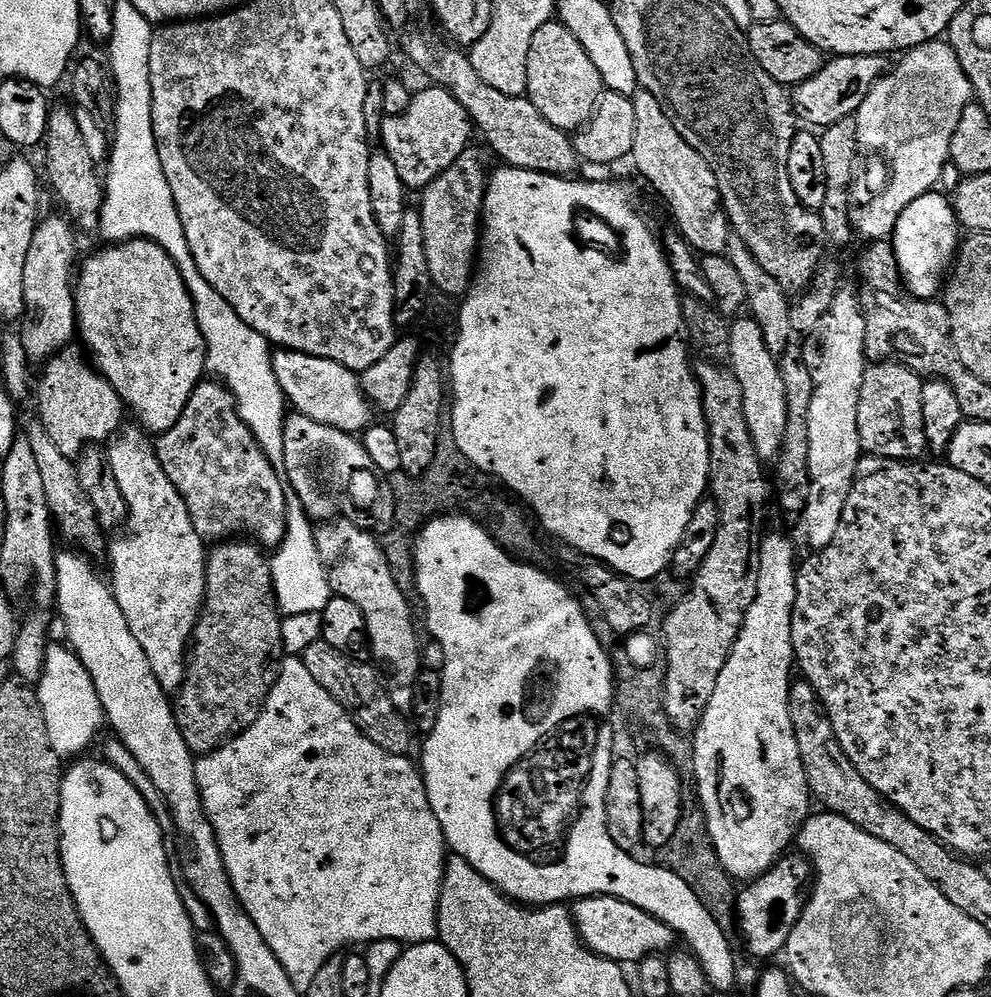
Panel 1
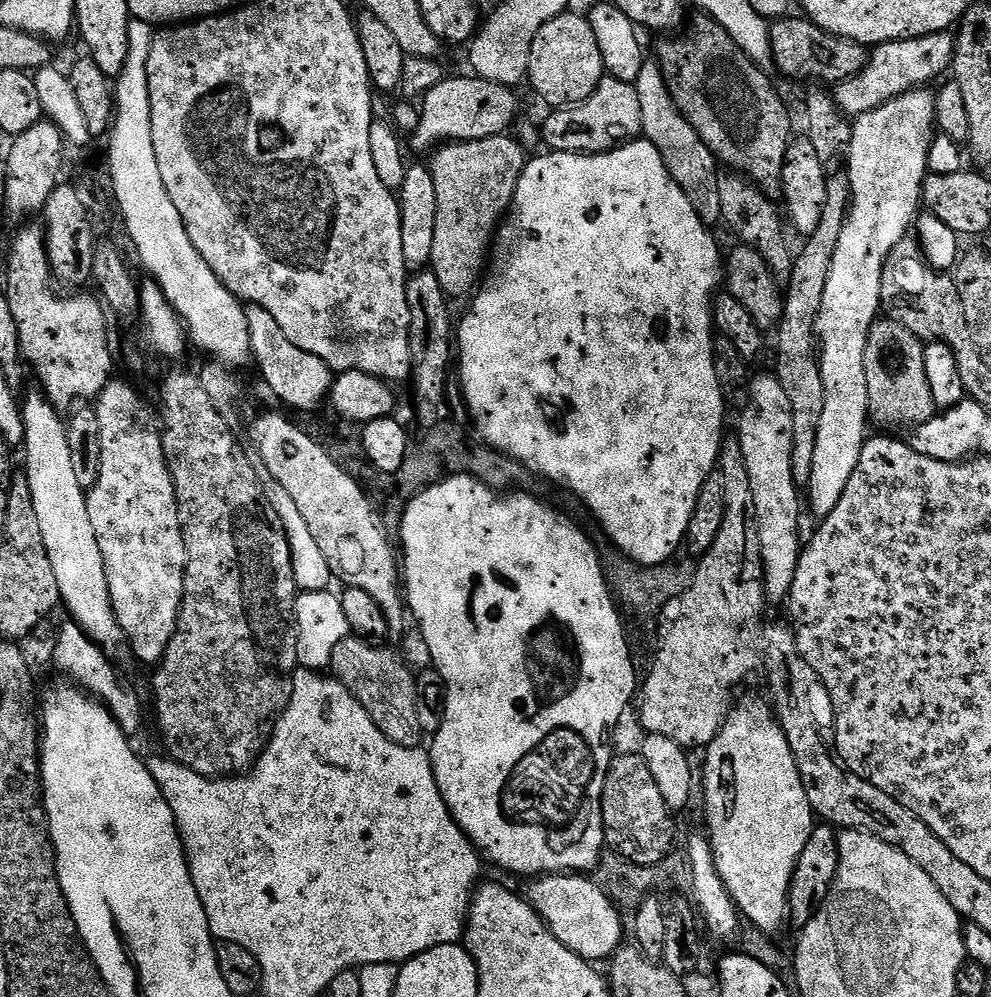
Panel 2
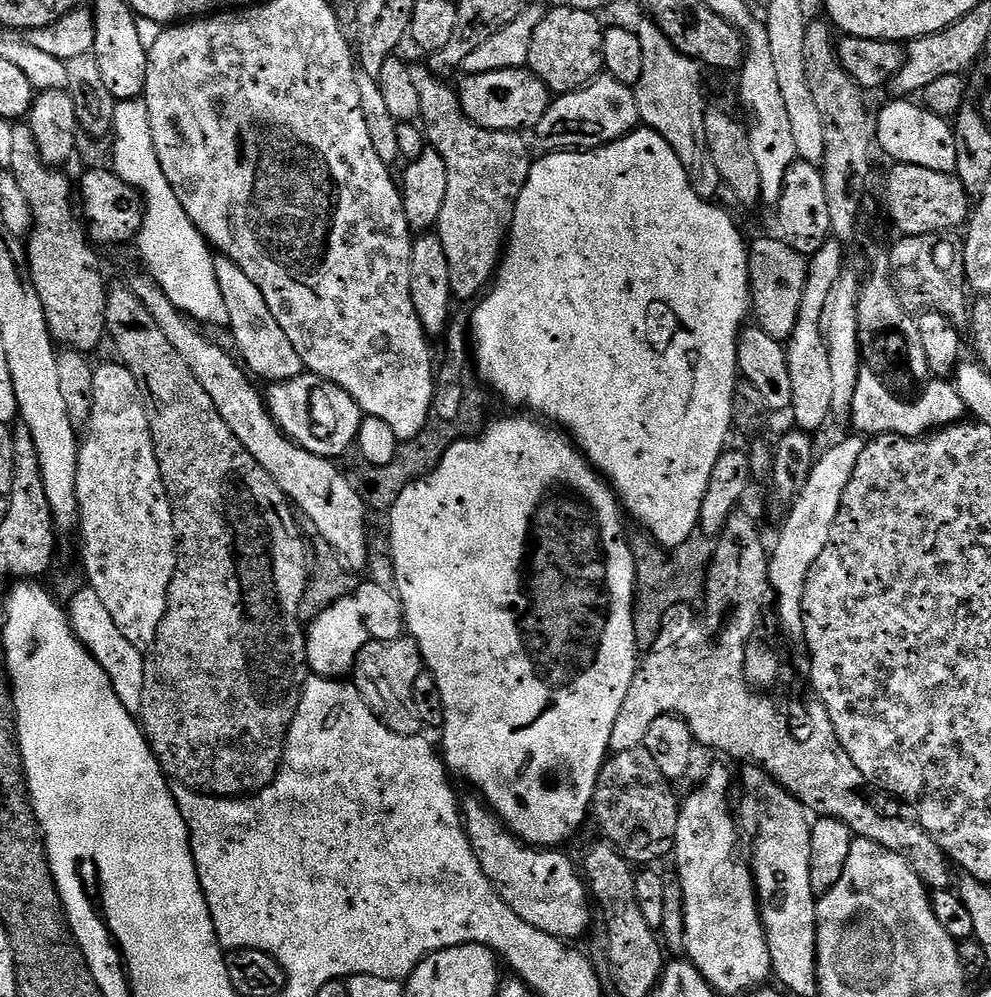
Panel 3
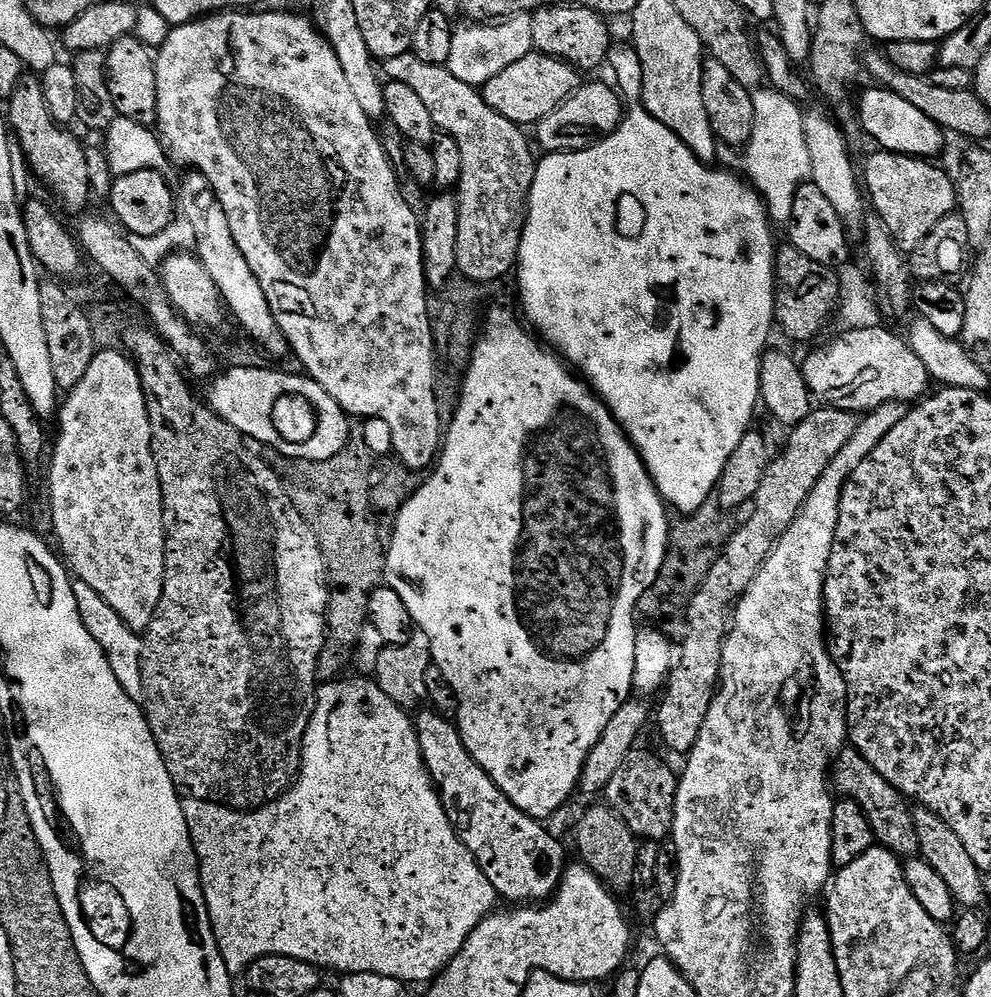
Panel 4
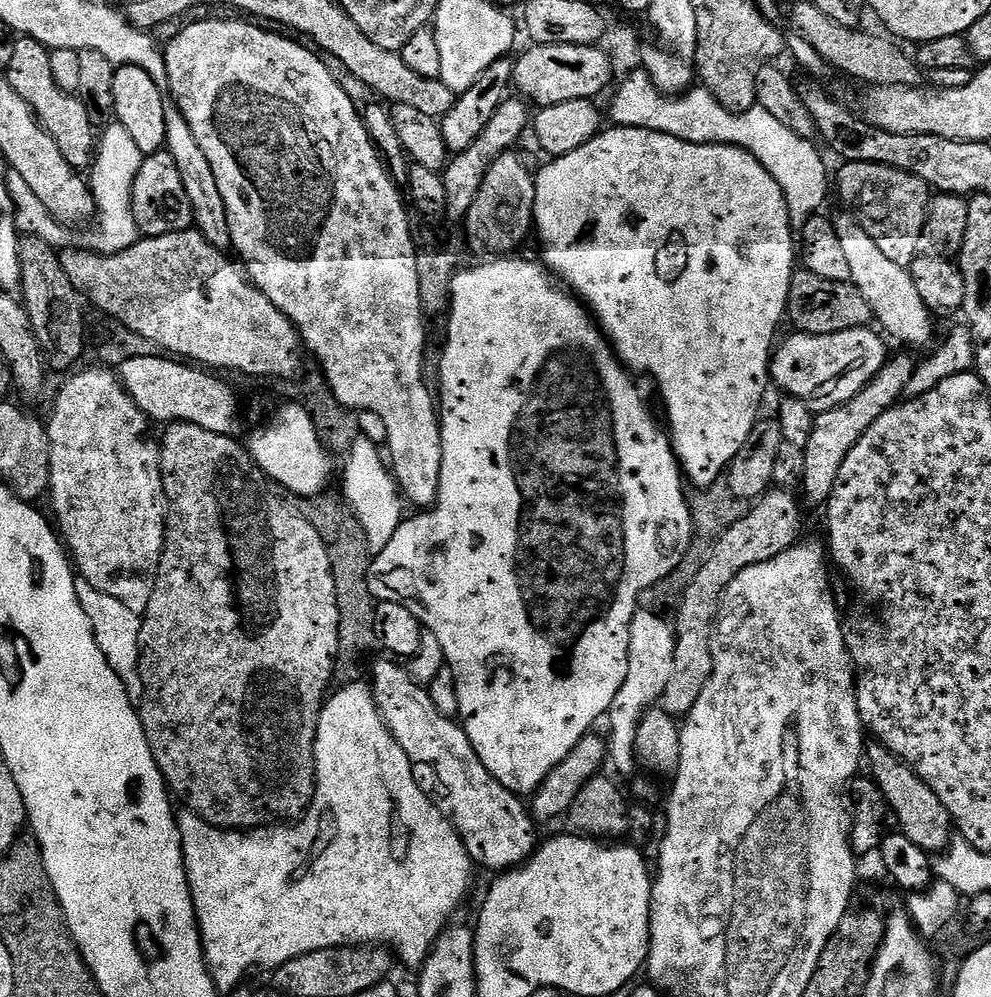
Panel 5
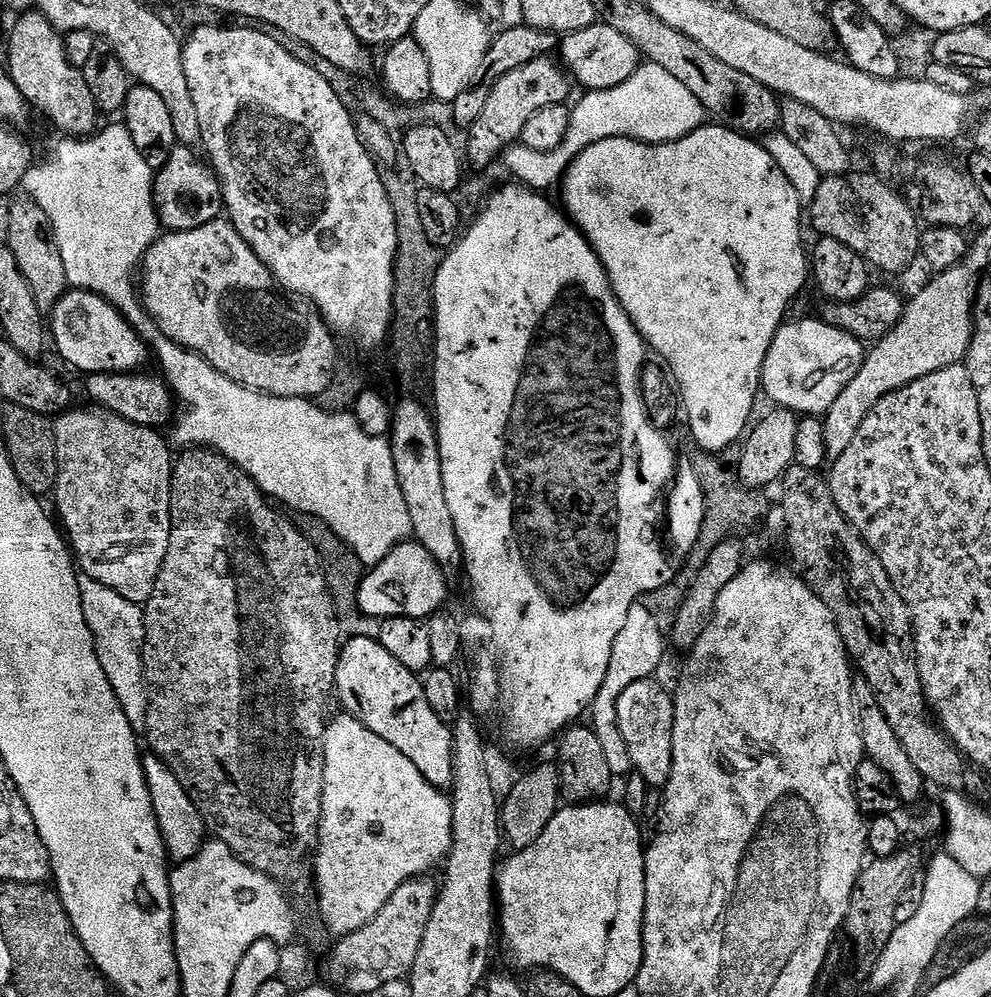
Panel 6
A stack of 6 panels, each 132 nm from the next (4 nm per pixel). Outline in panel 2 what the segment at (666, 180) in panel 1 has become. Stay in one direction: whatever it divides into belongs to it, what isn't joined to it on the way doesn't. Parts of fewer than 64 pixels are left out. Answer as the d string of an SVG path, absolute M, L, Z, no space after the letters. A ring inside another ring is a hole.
M645 62L641 73L635 82L638 99L642 106L642 136L648 140L662 154L666 162L666 170L682 186L686 198L694 206L694 210L702 218L702 222L709 226L721 223L720 211L722 202L718 202L718 161L716 155L698 138L698 130L686 122L684 115L678 110L668 87L664 82L664 75L659 64Z

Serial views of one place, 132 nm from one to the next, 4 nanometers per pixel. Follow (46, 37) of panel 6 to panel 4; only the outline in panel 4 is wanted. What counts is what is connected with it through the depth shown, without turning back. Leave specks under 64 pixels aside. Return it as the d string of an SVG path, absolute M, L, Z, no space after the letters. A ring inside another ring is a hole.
M25 74L20 78L20 85L6 101L8 107L7 123L15 143L24 151L28 159L27 167L31 175L36 176L52 188L52 192L69 208L80 214L88 204L88 195L92 192L92 168L88 165L88 156L80 145L80 140L65 125L60 124L50 114L50 106L46 106L46 94L42 94L40 76ZM20 143L20 144L19 144ZM32 167L32 168L31 168ZM36 175L36 176L35 176ZM84 208L84 209L83 209Z

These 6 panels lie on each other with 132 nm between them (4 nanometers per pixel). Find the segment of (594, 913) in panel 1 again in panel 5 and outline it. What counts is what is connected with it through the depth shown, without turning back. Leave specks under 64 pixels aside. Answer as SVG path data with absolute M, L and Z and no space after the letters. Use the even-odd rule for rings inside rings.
M383 659L372 668L372 696L376 700L384 725L388 727L398 746L406 750L406 758L410 758L412 773L418 786L432 799L433 804L442 805L443 811L450 817L456 832L462 838L468 855L477 865L485 864L486 867L493 868L493 873L496 874L520 867L525 860L532 857L538 847L538 824L530 815L529 805L509 788L502 786L490 774L490 770L482 766L482 758L478 758L463 727L453 717L438 714L438 706L434 706L427 687L416 681L409 674L407 667L400 665L399 668L395 659Z

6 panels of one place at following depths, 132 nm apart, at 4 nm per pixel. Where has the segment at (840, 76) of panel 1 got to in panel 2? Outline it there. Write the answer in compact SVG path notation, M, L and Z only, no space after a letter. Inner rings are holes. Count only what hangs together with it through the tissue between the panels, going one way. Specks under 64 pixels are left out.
M951 31L911 36L909 40L891 40L875 45L871 49L866 67L854 74L854 78L846 78L846 82L835 85L836 105L849 118L861 116L870 110L878 110L878 106L914 88L931 85L931 80L939 81L939 76L951 69L955 53L956 38Z

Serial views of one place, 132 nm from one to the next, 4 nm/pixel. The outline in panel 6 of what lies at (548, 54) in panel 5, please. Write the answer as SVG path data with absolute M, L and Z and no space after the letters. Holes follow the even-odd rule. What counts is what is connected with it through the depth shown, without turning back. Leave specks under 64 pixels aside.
M603 22L591 24L581 32L567 33L559 41L558 56L573 81L579 87L581 84L581 89L590 92L622 86L622 82L626 82L626 78L638 71L642 63L638 46L634 46L634 42L626 38L626 34L618 34L614 26Z

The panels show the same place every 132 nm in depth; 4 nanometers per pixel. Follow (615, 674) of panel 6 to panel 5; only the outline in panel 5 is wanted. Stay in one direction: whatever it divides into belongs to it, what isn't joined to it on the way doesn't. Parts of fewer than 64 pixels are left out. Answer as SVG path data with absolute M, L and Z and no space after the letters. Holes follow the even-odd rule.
M638 610L630 626L630 650L628 651L628 669L626 682L622 682L622 690L614 694L614 702L606 717L606 752L622 775L632 778L637 775L638 759L635 738L643 716L663 697L666 685L670 682L670 674L674 671L674 646L676 633L671 623L667 624L664 616L655 616L649 612Z

